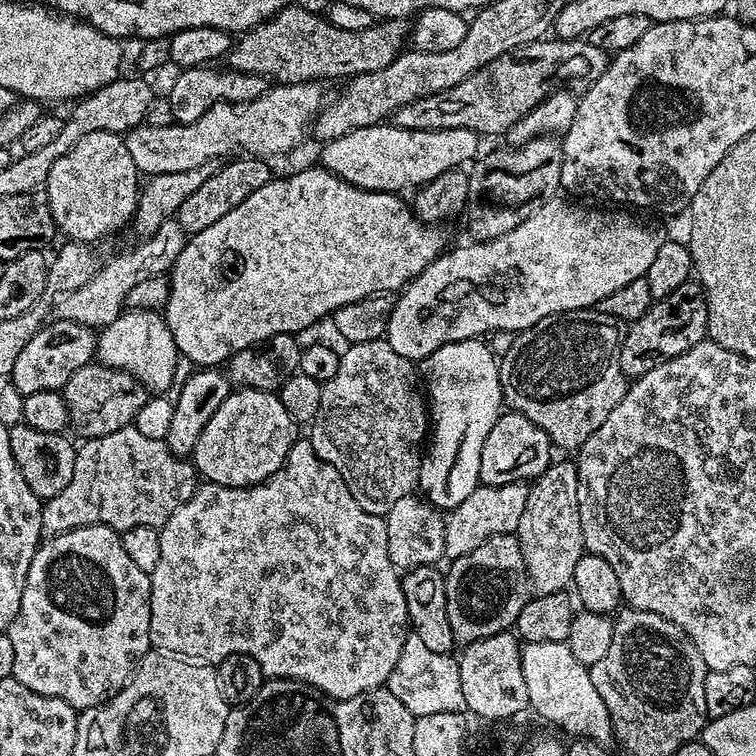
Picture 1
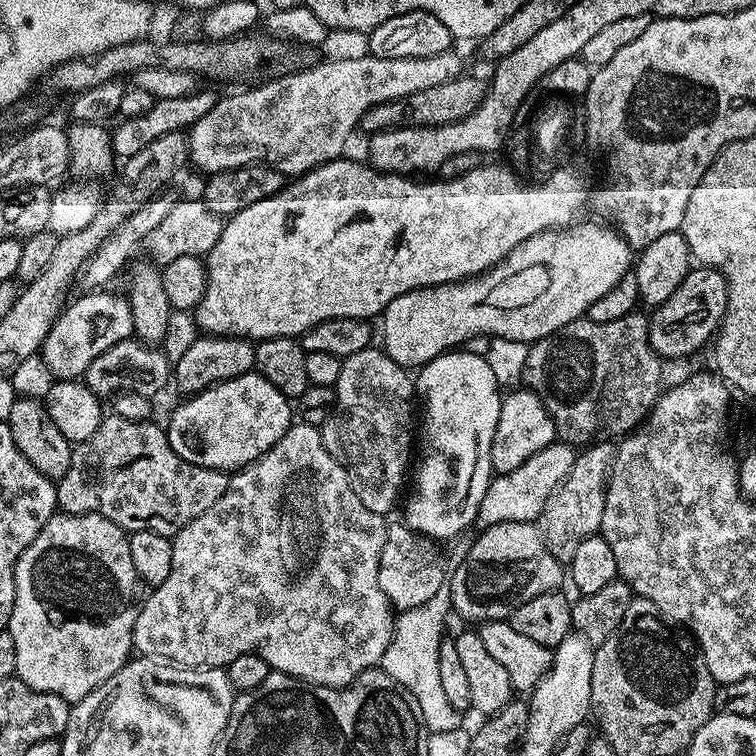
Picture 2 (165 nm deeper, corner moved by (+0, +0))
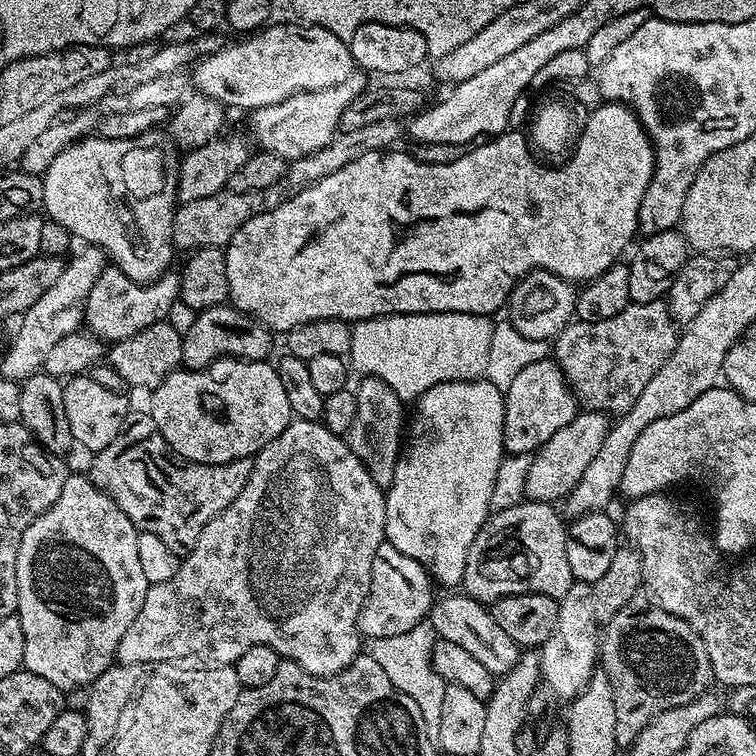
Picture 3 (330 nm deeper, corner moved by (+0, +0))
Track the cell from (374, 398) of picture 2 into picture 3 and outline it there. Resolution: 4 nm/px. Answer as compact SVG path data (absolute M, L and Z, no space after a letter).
M364 376L361 381L354 388L358 398L358 415L354 418L354 426L350 426L346 439L362 466L370 470L370 478L374 478L374 482L386 490L392 485L402 441L406 436L406 404L398 398L398 394L394 394L394 390L390 390L390 386L386 386L386 382L373 376Z

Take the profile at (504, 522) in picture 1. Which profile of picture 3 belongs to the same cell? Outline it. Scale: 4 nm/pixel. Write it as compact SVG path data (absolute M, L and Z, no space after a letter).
M577 411L575 418L566 422L566 426L562 426L562 430L558 430L558 434L554 434L554 438L550 438L550 442L543 444L539 452L531 457L524 483L525 497L539 504L563 501L572 493L574 486L578 486L578 478L586 474L586 466L590 466L602 442L606 442L609 427L610 420L605 413Z

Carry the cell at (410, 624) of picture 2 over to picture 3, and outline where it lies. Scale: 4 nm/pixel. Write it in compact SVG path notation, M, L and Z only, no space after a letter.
M425 622L414 626L414 630L406 630L406 634L378 638L370 644L370 655L374 662L378 662L382 670L386 670L390 682L394 682L394 686L398 686L402 694L414 698L418 711L422 713L422 722L426 722L426 730L433 738L438 734L438 726L442 722L442 701L446 694L446 681L436 673L432 665L432 651L437 639L431 623Z

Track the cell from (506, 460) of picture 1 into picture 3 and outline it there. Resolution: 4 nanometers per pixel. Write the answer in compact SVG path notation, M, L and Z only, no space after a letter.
M547 358L525 366L504 392L504 451L514 456L528 456L539 452L541 446L550 442L566 422L576 416L576 395L568 385L555 359Z

